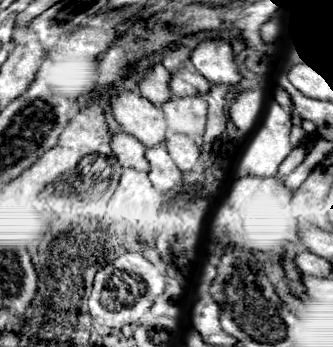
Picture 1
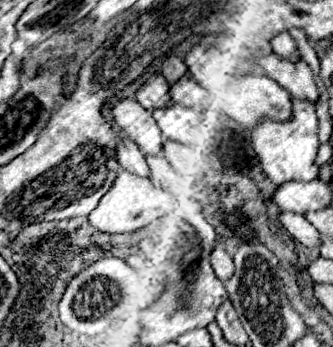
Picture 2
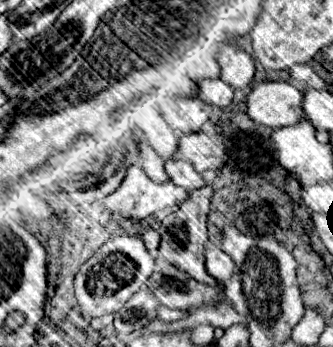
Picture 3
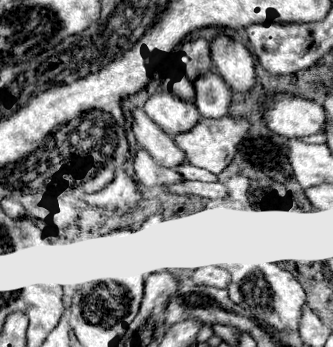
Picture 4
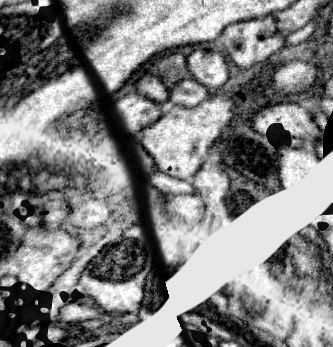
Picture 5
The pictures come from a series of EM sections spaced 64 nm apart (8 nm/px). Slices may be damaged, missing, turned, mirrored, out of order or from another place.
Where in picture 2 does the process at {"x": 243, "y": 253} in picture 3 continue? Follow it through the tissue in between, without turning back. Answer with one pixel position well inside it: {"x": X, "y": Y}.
{"x": 260, "y": 298}

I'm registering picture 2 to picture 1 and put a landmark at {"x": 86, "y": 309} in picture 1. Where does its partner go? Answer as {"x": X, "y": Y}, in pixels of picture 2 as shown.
{"x": 57, "y": 317}

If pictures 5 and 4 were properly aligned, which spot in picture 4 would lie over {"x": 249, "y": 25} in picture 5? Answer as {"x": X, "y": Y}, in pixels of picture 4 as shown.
{"x": 279, "y": 32}

